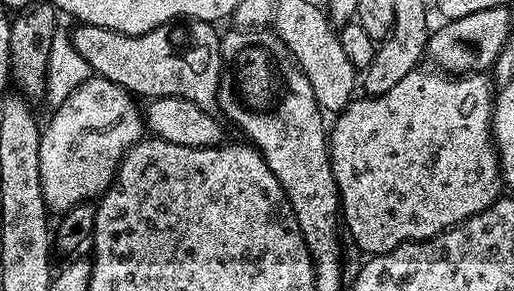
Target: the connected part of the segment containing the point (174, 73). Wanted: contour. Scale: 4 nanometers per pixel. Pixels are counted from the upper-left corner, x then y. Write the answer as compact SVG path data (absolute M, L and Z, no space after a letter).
M82 23L73 28L70 38L74 49L78 49L83 60L87 61L89 68L99 78L114 81L136 97L178 97L194 101L194 105L198 105L203 111L212 111L217 106L222 70L219 42L196 43L180 52L168 40L167 26L156 27L145 35L123 35L89 23Z

